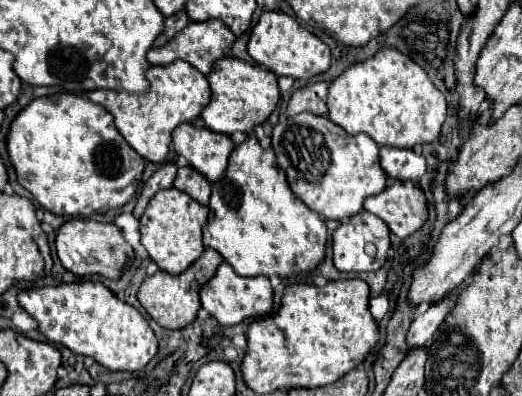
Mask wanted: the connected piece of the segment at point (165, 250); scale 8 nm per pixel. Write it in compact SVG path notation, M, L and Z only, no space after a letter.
M164 189L152 197L148 209L140 217L140 243L148 251L150 259L166 273L182 273L200 257L204 251L202 245L202 227L208 221L208 207L200 205L186 193L178 189Z

